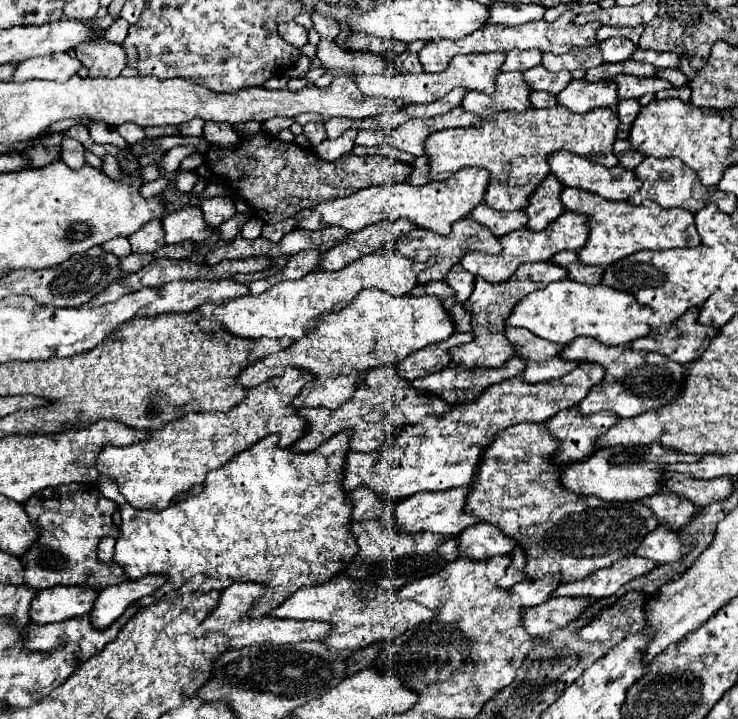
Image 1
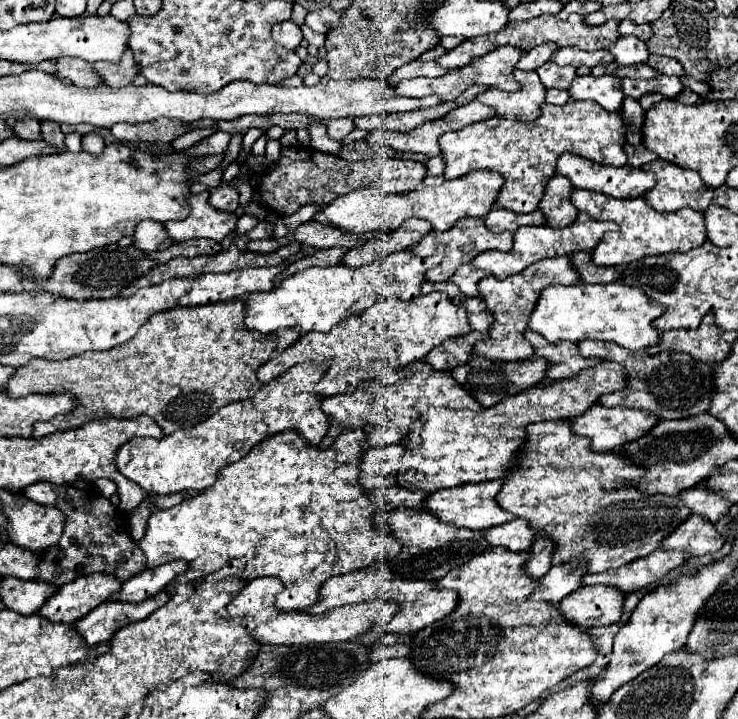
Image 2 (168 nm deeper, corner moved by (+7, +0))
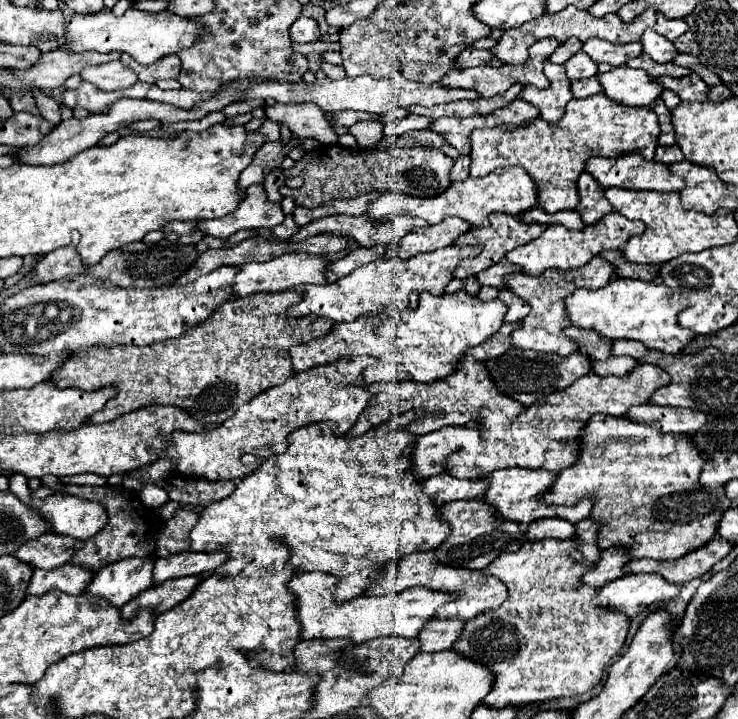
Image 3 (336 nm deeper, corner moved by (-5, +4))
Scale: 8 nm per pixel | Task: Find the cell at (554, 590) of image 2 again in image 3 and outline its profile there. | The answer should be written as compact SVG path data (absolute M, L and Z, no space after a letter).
M620 547L604 549L594 569L582 577L582 583L588 587L604 587L608 581L614 581L616 577L626 577L628 571L624 569L624 565L628 561L630 561L628 549L620 549Z

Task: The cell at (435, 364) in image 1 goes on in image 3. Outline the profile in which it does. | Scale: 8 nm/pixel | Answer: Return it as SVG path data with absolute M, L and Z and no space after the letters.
M520 321L518 323L506 323L506 325L502 325L502 329L496 335L492 335L492 339L488 339L484 345L468 349L468 355L474 355L478 361L488 361L492 357L504 355L512 347L512 337L510 335L518 327L520 327Z

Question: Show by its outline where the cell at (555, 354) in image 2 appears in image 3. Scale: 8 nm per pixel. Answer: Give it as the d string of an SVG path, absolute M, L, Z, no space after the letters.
M610 357L610 359L606 359L606 361L594 359L594 361L592 361L592 371L594 371L596 375L602 375L602 377L604 377L604 375L624 377L624 375L628 375L636 365L638 365L638 361L632 359L632 357Z

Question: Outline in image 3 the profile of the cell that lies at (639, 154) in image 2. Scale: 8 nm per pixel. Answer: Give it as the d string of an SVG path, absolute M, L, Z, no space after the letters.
M672 145L672 147L658 147L654 159L658 159L660 163L666 163L666 165L672 165L672 163L684 161L684 153L680 151L678 145Z

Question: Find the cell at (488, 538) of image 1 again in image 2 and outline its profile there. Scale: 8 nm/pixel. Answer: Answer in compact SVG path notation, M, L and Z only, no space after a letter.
M514 519L504 525L486 529L484 541L488 541L490 547L506 547L510 551L524 551L524 549L530 549L534 541L534 531L528 527L524 519Z

